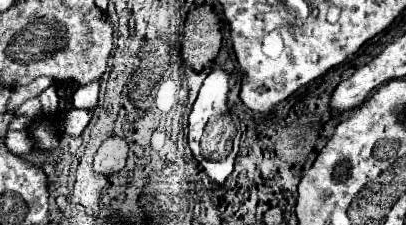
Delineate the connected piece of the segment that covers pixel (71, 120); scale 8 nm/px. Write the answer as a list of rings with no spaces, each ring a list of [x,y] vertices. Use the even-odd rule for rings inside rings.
[[[71,109],[65,117],[65,121],[61,123],[63,133],[71,135],[71,137],[79,137],[83,133],[83,129],[87,127],[87,123],[91,121],[93,109]]]

